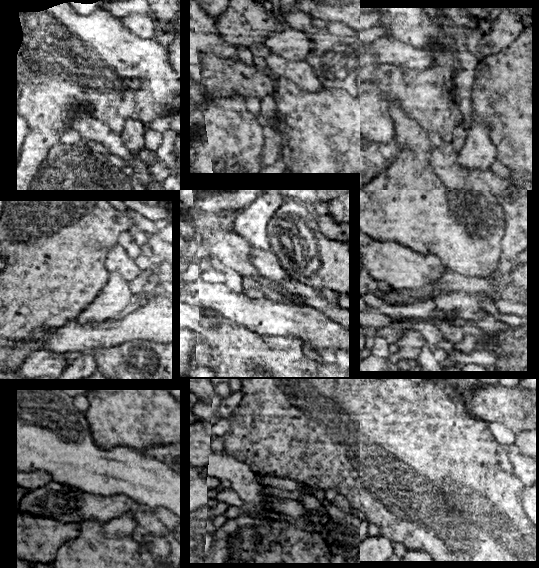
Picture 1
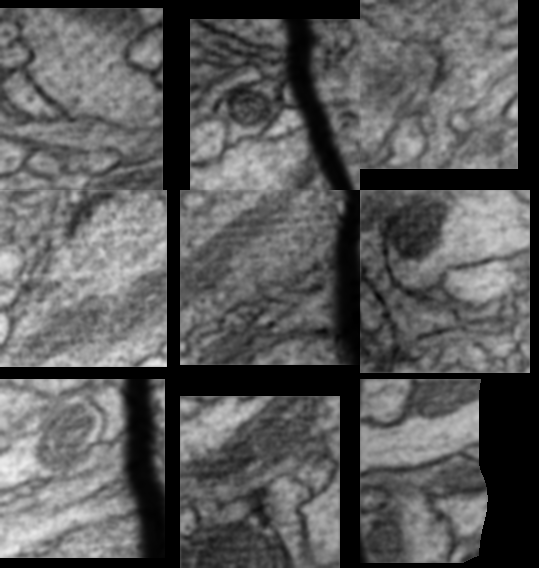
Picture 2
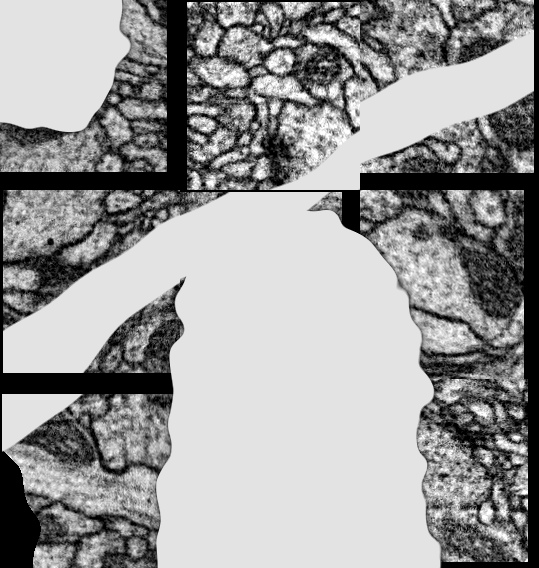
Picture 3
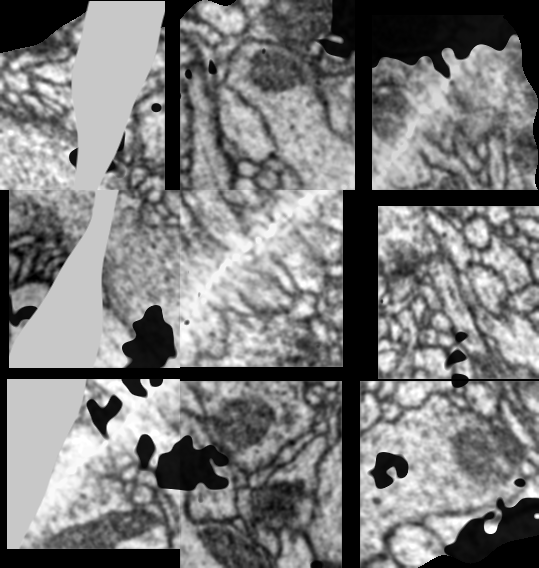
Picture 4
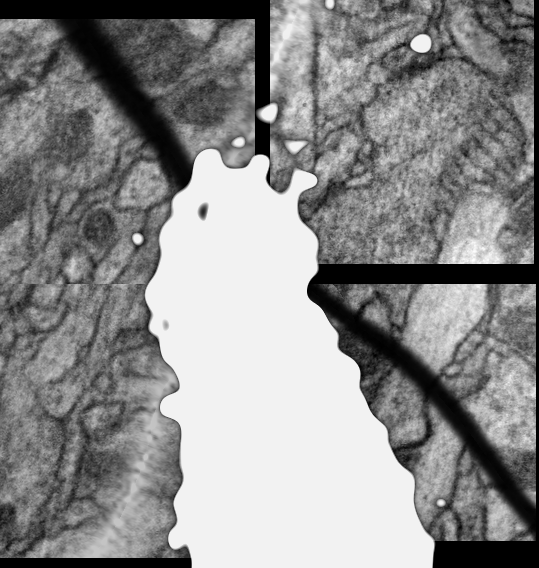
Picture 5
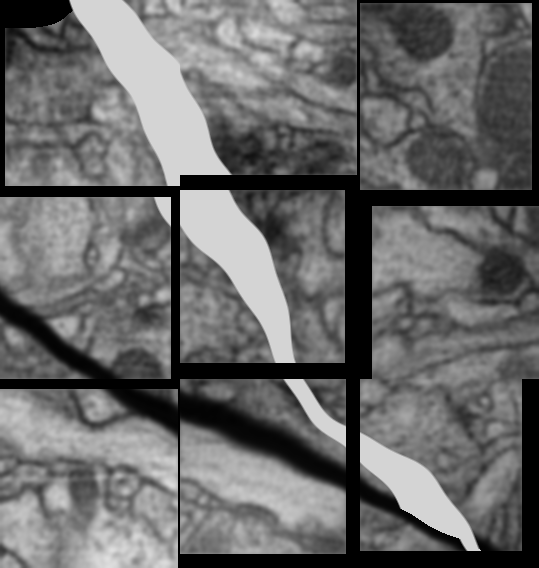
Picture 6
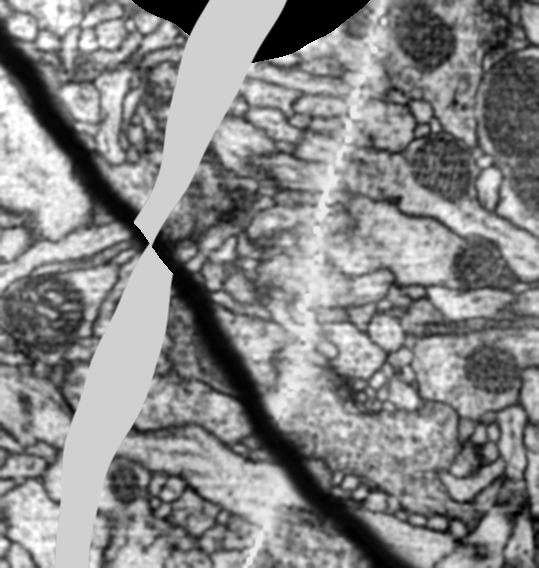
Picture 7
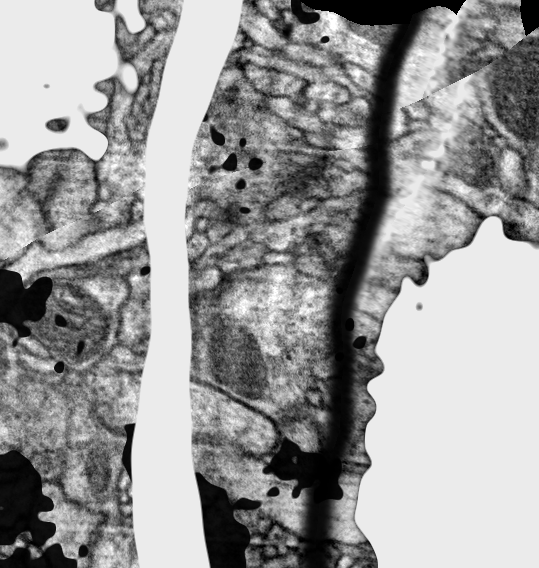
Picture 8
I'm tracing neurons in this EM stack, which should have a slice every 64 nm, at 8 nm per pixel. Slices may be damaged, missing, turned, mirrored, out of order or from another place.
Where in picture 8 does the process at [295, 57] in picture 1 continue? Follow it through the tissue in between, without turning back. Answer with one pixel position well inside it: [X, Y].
[323, 91]

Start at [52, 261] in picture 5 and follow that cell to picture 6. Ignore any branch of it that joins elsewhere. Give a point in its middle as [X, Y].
[287, 11]

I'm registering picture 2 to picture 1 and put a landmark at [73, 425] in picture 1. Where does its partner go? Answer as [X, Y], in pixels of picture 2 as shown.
[434, 398]

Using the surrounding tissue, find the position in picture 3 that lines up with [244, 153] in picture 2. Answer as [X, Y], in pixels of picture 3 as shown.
[327, 117]

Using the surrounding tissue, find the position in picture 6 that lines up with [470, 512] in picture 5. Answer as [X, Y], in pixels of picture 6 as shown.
[14, 483]

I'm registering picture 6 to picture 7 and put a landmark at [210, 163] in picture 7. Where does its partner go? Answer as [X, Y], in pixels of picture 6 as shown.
[231, 105]

